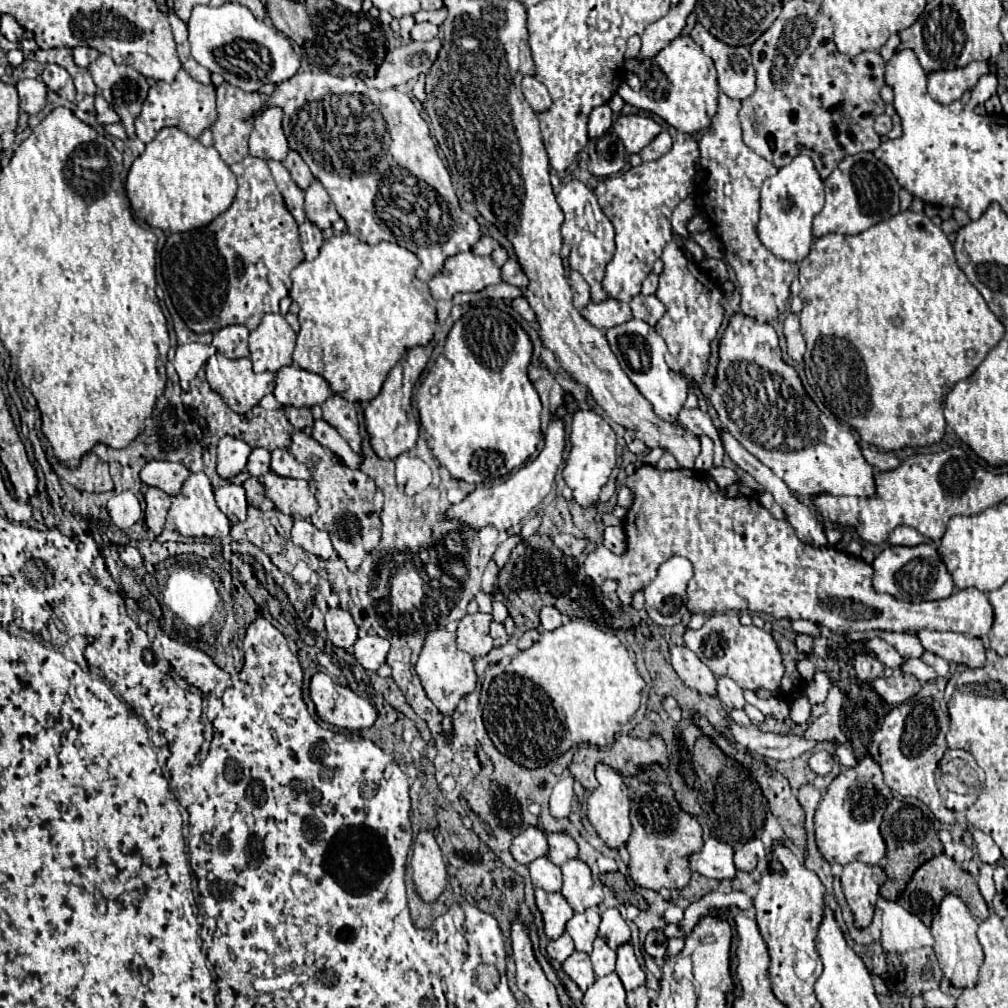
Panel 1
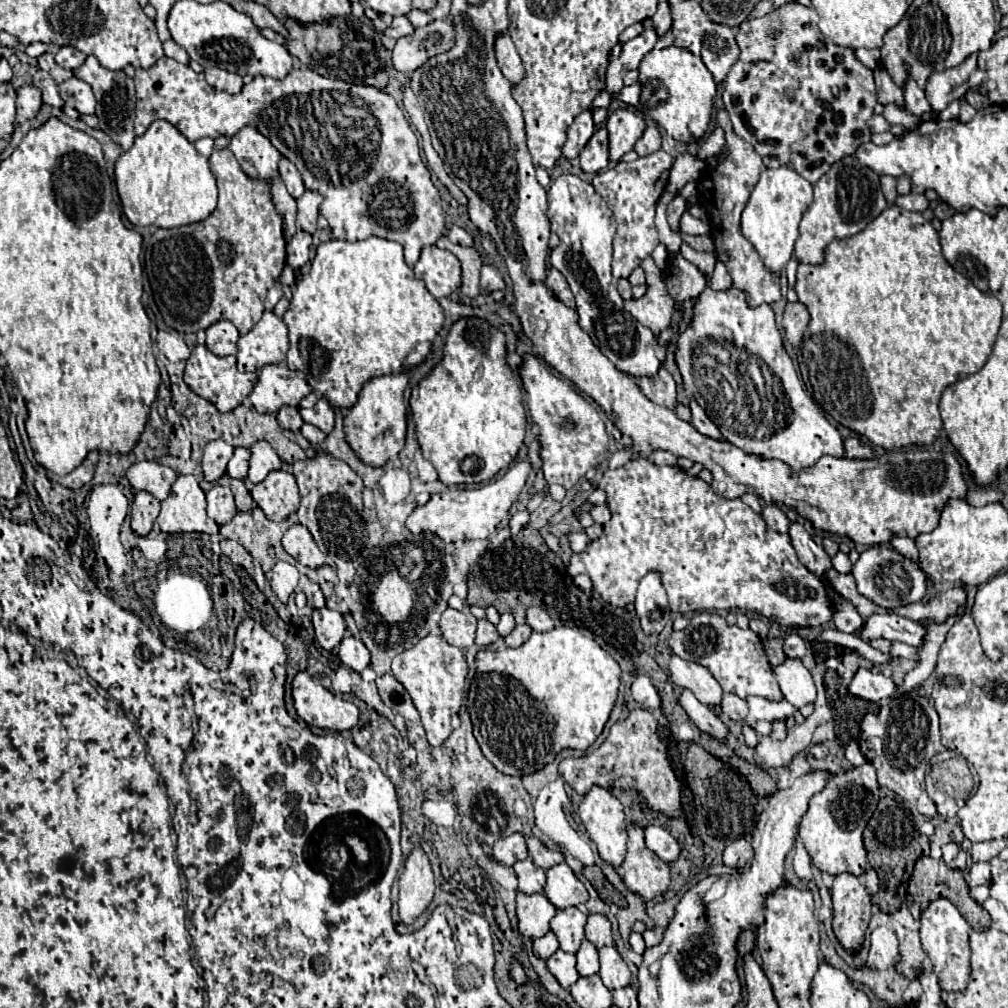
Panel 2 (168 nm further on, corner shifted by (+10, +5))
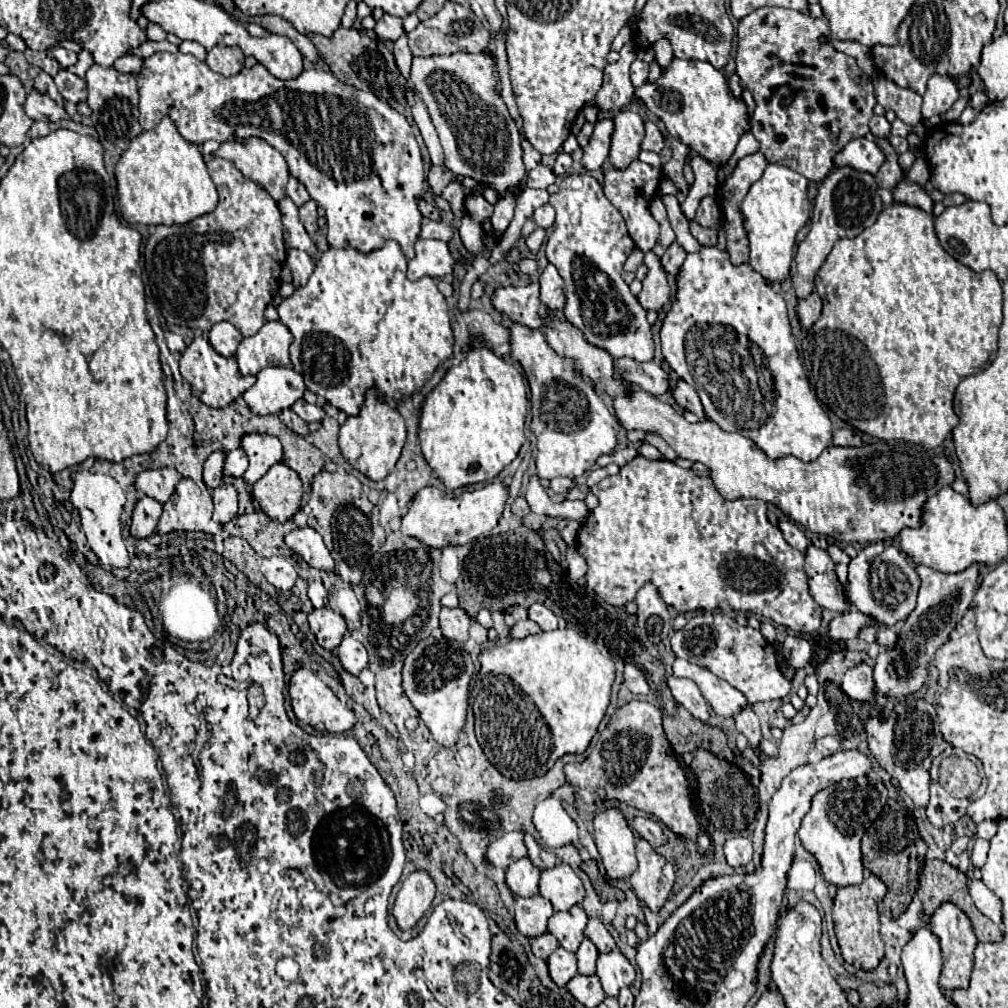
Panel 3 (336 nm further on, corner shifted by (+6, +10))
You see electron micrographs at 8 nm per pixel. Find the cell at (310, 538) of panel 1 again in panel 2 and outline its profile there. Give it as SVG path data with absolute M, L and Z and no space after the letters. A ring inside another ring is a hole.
M292 525L282 537L282 545L286 553L290 553L298 563L306 567L316 569L326 563L326 555L318 549L312 533L304 525Z

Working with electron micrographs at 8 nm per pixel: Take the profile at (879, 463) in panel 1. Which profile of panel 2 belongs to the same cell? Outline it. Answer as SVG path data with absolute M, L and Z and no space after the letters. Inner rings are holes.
M846 437L844 449L846 449L846 457L850 457L850 459L870 459L870 457L874 457L872 447L868 443L864 443L860 437Z

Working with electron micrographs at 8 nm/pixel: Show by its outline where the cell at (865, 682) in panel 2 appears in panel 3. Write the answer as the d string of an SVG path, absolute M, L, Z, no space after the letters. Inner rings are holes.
M858 664L850 668L844 674L842 686L840 686L848 698L858 702L872 702L874 700L874 680L872 680L872 668L868 664Z

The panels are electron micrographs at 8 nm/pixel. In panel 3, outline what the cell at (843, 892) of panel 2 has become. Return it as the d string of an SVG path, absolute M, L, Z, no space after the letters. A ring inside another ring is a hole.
M866 874L860 886L838 888L838 894L834 898L834 934L838 938L842 958L854 968L874 970L884 958L884 942L880 938L880 922L878 922L878 904L882 902L884 894L886 886L874 874Z

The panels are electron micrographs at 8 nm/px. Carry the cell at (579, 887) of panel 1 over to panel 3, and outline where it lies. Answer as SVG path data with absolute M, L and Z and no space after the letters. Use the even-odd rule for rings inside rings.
M556 864L554 868L542 872L540 896L548 898L556 912L570 910L574 904L582 902L584 886L568 864Z

